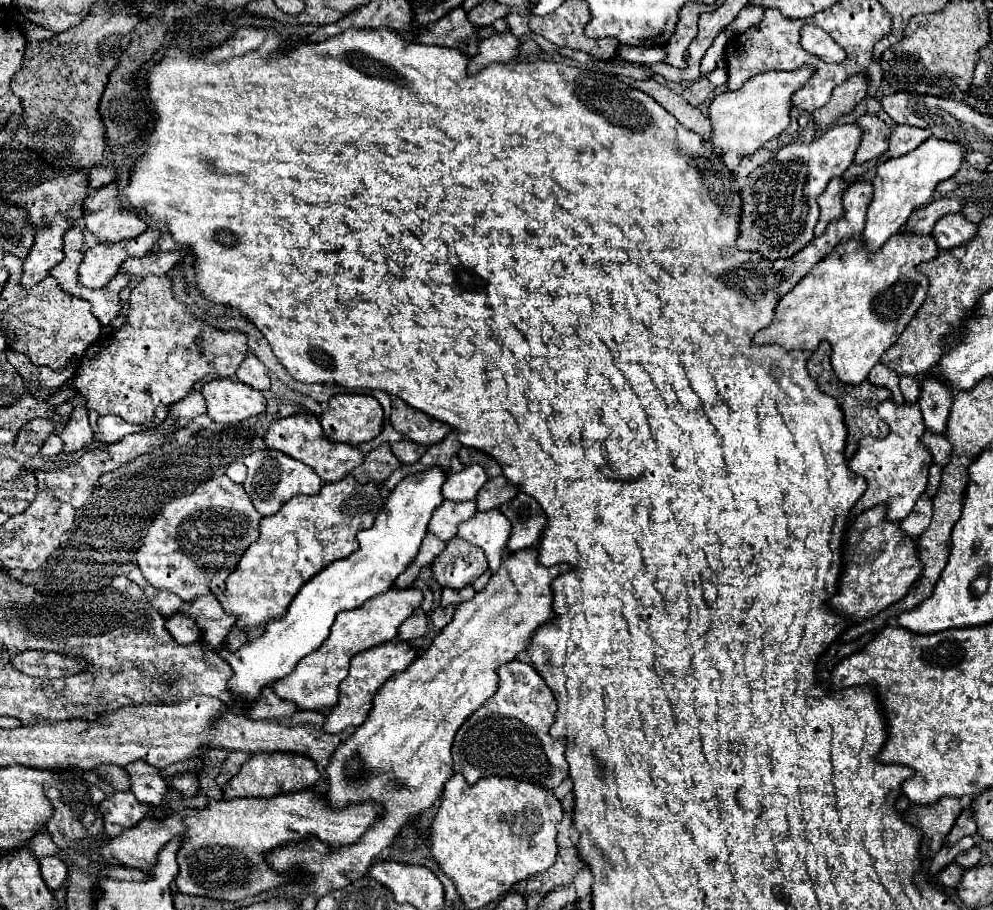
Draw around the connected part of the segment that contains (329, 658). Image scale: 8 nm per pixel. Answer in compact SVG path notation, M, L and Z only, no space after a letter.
M410 586L406 590L390 588L386 594L366 600L362 608L340 612L340 616L336 616L336 620L332 624L330 636L324 640L322 648L318 648L316 652L302 658L290 676L278 680L278 684L274 682L272 690L282 700L294 702L300 710L322 710L322 708L336 706L338 686L348 676L352 656L376 646L376 644L394 640L398 634L398 626L422 604L422 600L424 600L422 590L418 590L414 586Z

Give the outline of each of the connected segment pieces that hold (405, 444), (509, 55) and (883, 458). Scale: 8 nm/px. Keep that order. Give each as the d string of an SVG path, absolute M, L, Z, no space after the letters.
M400 440L400 442L394 442L390 444L392 448L392 454L402 462L402 464L414 464L420 460L420 456L426 452L424 446L420 444L414 444L410 440Z
M510 32L504 34L492 34L490 38L482 40L478 44L478 54L468 60L468 74L476 74L478 70L486 68L492 62L512 62L516 60L518 52L518 38Z
M886 400L884 404L880 404L878 414L882 420L888 422L890 434L886 438L862 438L854 458L850 460L850 468L856 474L864 476L868 482L868 490L856 502L852 514L858 516L872 506L888 504L888 520L900 522L912 512L916 500L928 484L928 468L932 464L932 454L928 452L928 448L924 448L924 444L920 444L920 436L926 432L926 426L918 402L896 404L894 400Z

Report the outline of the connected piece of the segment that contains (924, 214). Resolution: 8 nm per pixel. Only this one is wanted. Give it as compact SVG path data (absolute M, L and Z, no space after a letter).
M944 196L944 198L938 198L938 200L932 200L928 202L924 208L918 208L916 212L912 212L908 224L906 224L906 230L908 232L916 232L916 234L930 234L934 224L946 216L946 214L954 214L954 212L962 212L964 204L968 200L964 198L956 198L956 196Z

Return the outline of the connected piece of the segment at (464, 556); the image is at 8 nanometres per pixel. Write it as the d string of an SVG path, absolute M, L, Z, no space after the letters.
M460 538L450 540L446 550L440 556L436 556L432 566L434 578L440 582L440 586L456 590L472 584L486 570L488 560L482 548L476 548Z

